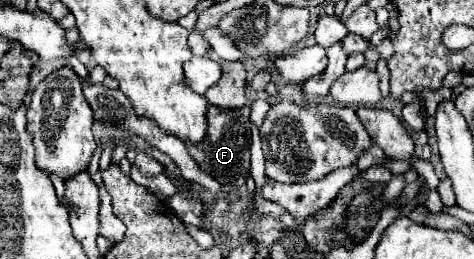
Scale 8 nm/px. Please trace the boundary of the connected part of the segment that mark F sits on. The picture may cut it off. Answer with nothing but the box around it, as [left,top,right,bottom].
[187,106,251,188]

